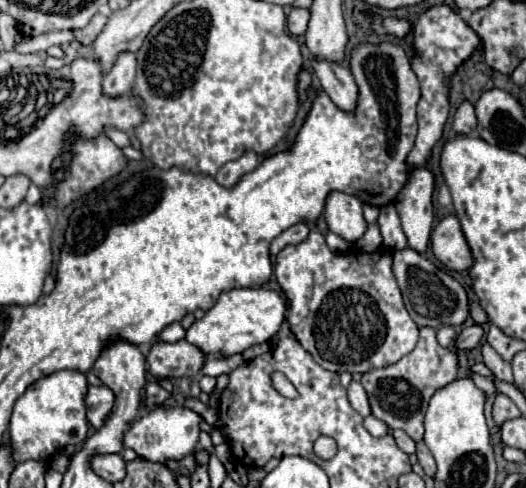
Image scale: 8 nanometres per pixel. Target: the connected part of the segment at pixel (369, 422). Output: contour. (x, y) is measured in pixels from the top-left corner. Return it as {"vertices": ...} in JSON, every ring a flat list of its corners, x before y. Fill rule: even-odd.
{"vertices":[[369,415,364,419,364,426,375,437,383,437,389,432,386,424,377,420,373,415]]}

